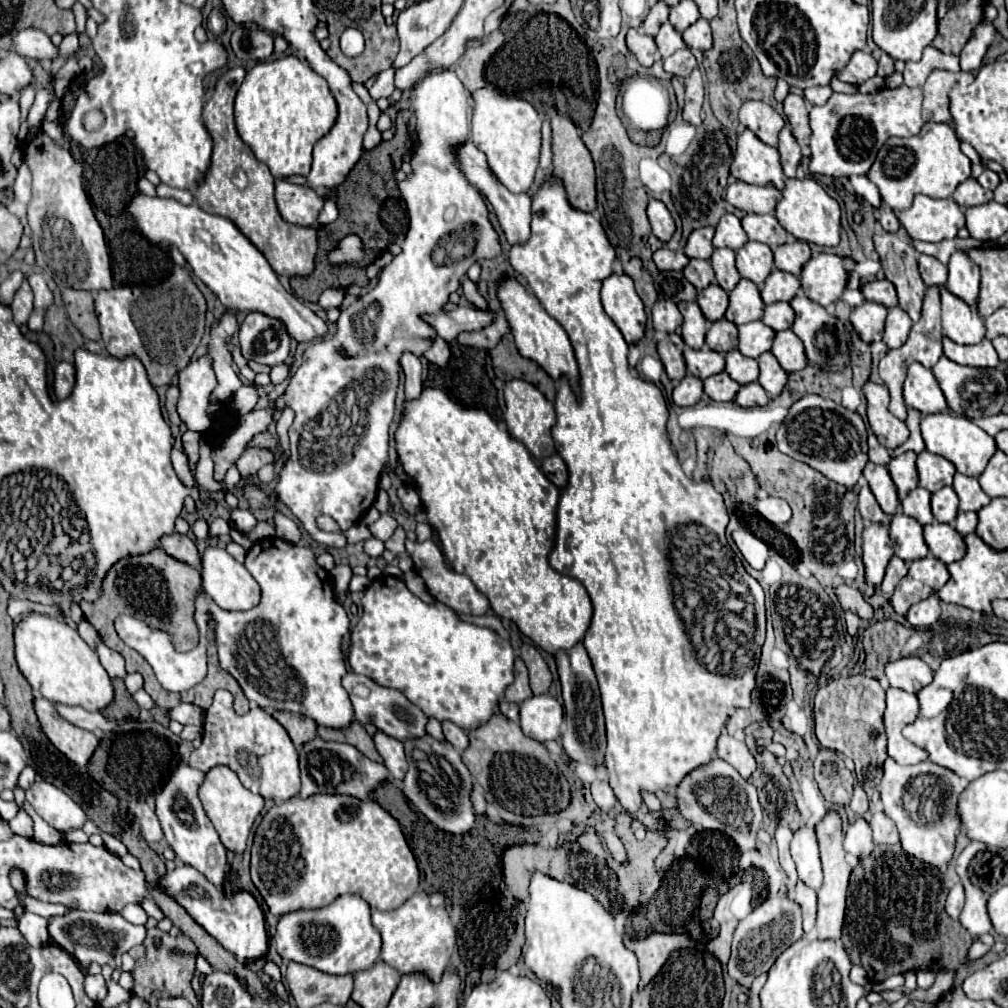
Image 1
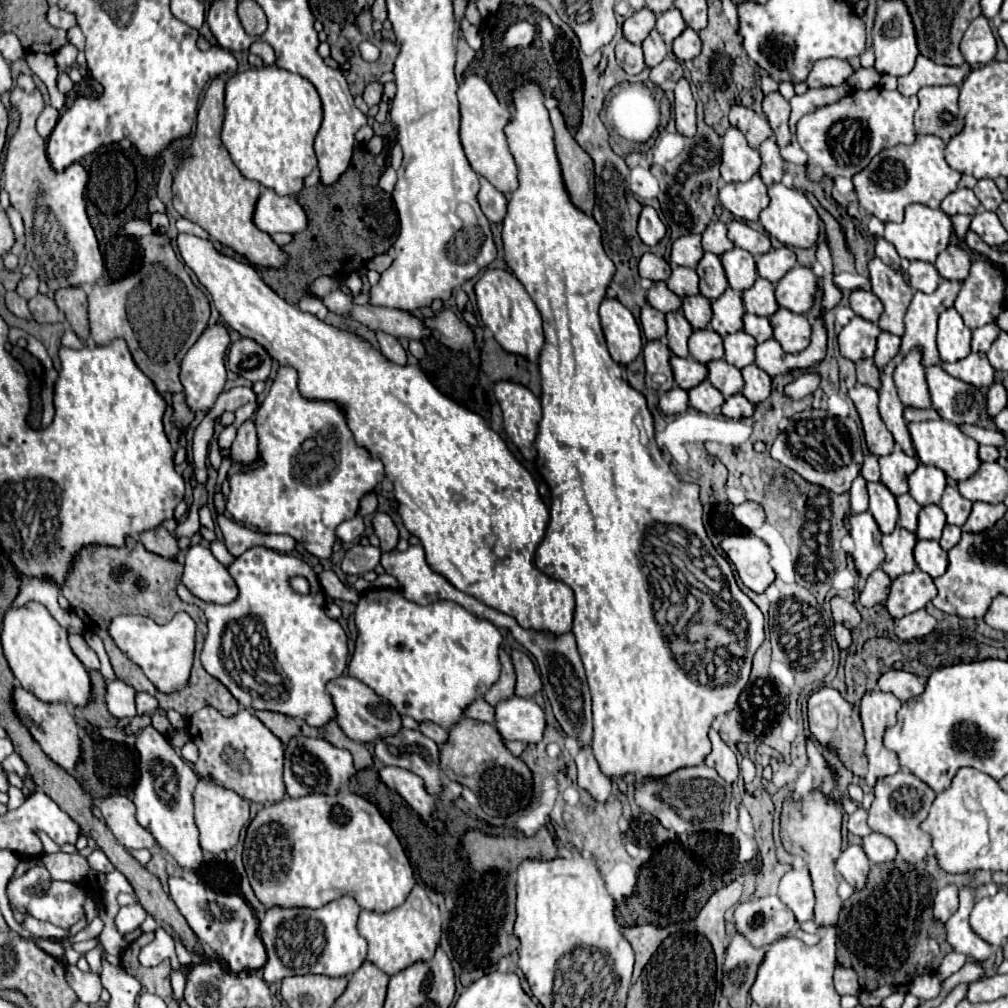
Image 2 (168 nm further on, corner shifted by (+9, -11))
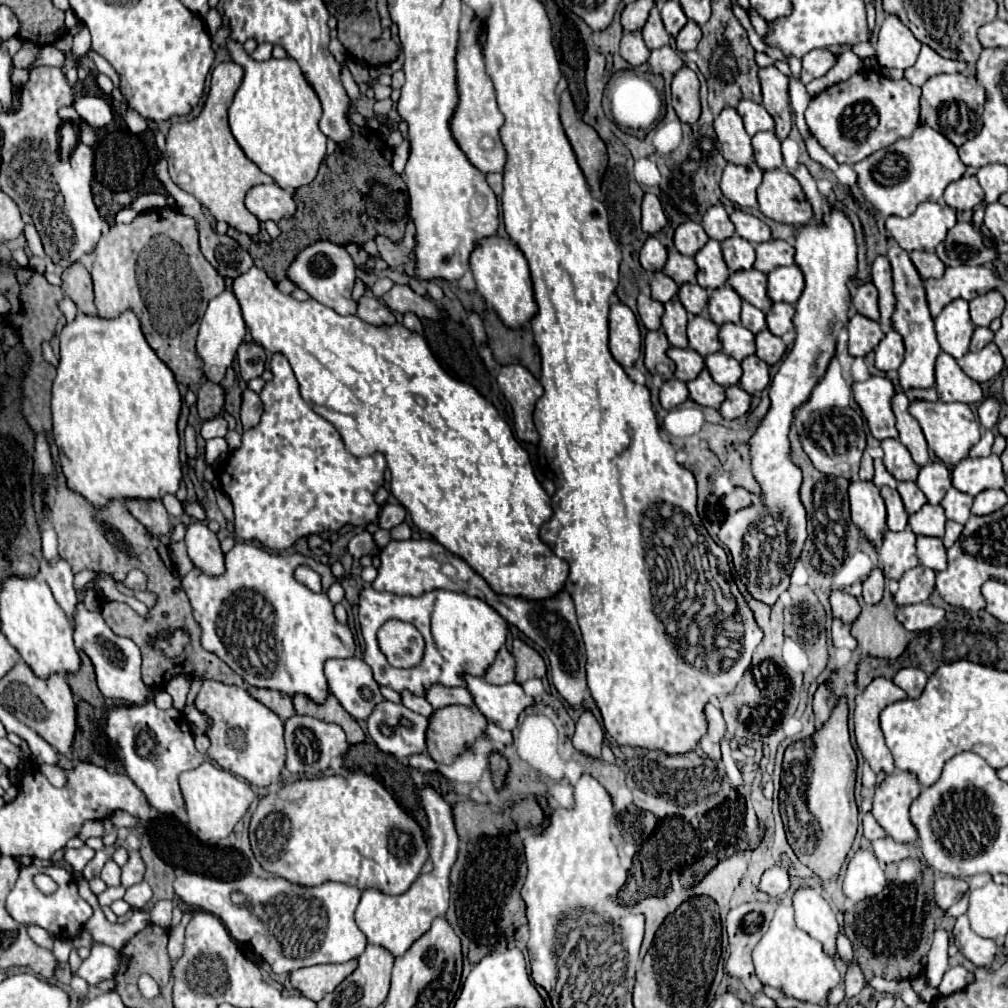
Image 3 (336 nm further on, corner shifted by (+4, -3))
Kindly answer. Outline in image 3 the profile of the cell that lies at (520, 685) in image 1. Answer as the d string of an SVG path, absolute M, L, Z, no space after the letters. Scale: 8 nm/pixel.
M505 646L499 650L495 662L487 668L485 680L489 684L507 684L515 680L515 660Z

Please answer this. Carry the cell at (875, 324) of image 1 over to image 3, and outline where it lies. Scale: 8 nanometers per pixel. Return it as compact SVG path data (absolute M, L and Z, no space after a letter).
M855 314L849 320L849 354L851 356L867 356L885 336L879 322L873 322L861 314Z

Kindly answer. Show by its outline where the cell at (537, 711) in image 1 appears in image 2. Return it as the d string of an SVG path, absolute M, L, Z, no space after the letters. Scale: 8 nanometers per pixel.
M512 696L496 706L496 728L504 740L534 744L542 740L546 714L534 700Z

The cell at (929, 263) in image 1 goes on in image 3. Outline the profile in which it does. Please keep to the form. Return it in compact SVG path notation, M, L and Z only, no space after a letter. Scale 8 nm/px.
M913 250L911 260L915 264L915 268L919 270L921 278L941 278L945 272L945 264L939 260L939 256L935 252L925 252L925 250Z

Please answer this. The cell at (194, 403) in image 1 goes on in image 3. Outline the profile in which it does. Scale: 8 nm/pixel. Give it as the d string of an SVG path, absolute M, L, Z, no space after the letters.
M223 290L219 296L215 296L209 302L205 316L201 320L199 336L197 336L197 354L205 362L203 372L205 372L207 380L219 384L225 378L225 370L227 370L227 366L231 366L235 352L245 338L245 332L247 332L247 328L245 328L245 320L241 316L241 306L239 306L237 298L233 296L231 290Z

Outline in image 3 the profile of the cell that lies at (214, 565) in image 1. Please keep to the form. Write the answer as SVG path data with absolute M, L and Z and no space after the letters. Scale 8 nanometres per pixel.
M191 520L187 524L185 544L187 544L187 552L195 568L203 570L209 576L223 574L225 566L223 566L223 552L219 548L219 540L215 532L207 528L205 522Z

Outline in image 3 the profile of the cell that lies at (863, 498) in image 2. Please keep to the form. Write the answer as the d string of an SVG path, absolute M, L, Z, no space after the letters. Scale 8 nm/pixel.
M865 450L865 454L863 454L863 458L861 458L859 478L861 478L861 480L871 480L871 478L873 478L873 458L869 456L867 450Z

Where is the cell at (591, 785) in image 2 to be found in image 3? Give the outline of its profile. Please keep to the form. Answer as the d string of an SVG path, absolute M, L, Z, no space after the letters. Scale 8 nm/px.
M585 708L577 720L577 730L573 736L573 746L593 758L601 756L603 744L603 726L597 722L593 712Z

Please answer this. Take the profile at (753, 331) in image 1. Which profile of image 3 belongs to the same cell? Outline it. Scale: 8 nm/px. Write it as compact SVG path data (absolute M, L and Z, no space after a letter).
M723 324L719 328L721 350L735 360L743 360L755 354L755 336L741 324Z

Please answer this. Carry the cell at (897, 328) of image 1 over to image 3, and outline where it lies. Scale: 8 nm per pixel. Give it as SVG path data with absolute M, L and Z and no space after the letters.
M889 330L875 348L875 368L881 372L895 372L901 366L905 348L903 340L895 330Z

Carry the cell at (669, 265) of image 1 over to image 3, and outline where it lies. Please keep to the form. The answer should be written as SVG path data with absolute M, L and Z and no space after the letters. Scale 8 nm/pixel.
M649 236L641 248L641 254L639 254L639 260L641 260L641 266L647 270L647 272L657 272L657 270L663 270L665 262L667 262L667 250L665 246Z

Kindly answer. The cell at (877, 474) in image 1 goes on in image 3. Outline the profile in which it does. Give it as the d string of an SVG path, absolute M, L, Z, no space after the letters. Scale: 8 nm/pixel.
M883 486L881 488L881 496L883 496L885 506L887 506L887 528L893 530L893 532L905 530L907 528L909 514L903 508L903 502L901 502L899 492L893 490L893 488L889 488L889 486Z

